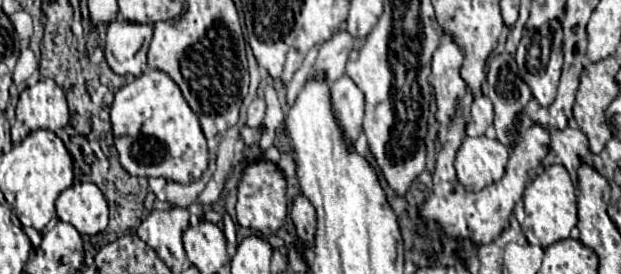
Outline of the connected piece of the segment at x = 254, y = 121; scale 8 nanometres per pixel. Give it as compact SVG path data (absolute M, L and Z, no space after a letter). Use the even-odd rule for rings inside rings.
M256 99L256 101L252 101L250 103L250 107L248 107L248 127L252 127L252 129L256 129L256 127L260 127L262 125L262 119L264 119L264 109L266 109L266 103L264 103L264 99Z

